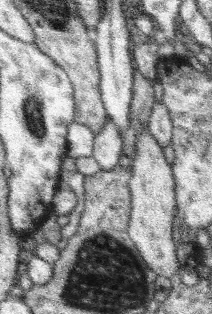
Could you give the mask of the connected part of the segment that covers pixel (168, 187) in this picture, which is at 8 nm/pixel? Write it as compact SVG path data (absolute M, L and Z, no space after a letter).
M148 126L138 131L135 142L135 157L131 161L131 215L128 233L140 252L146 265L162 277L172 277L178 269L176 247L172 241L172 221L176 202L174 201L174 179L172 170L162 155L162 145L149 132Z

